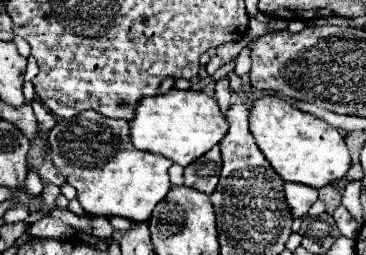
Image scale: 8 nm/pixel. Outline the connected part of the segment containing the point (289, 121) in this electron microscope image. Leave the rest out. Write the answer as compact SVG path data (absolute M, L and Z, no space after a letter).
M260 97L254 101L250 115L250 133L254 135L272 169L284 181L322 189L330 183L340 181L350 169L350 153L340 131L314 115L294 109L280 97Z

